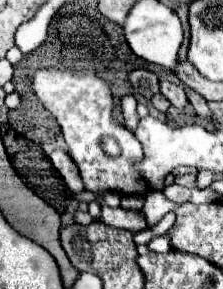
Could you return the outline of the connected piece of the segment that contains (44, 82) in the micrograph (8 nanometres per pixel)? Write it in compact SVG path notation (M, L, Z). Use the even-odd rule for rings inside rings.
M39 70L33 80L33 90L39 102L57 118L61 132L67 142L67 152L79 166L81 178L91 192L121 190L123 194L141 194L149 186L141 180L135 170L135 162L141 160L141 144L125 126L113 122L111 112L114 99L109 86L93 72L71 72L71 70ZM113 136L121 146L121 156L111 158L101 150L101 138Z

